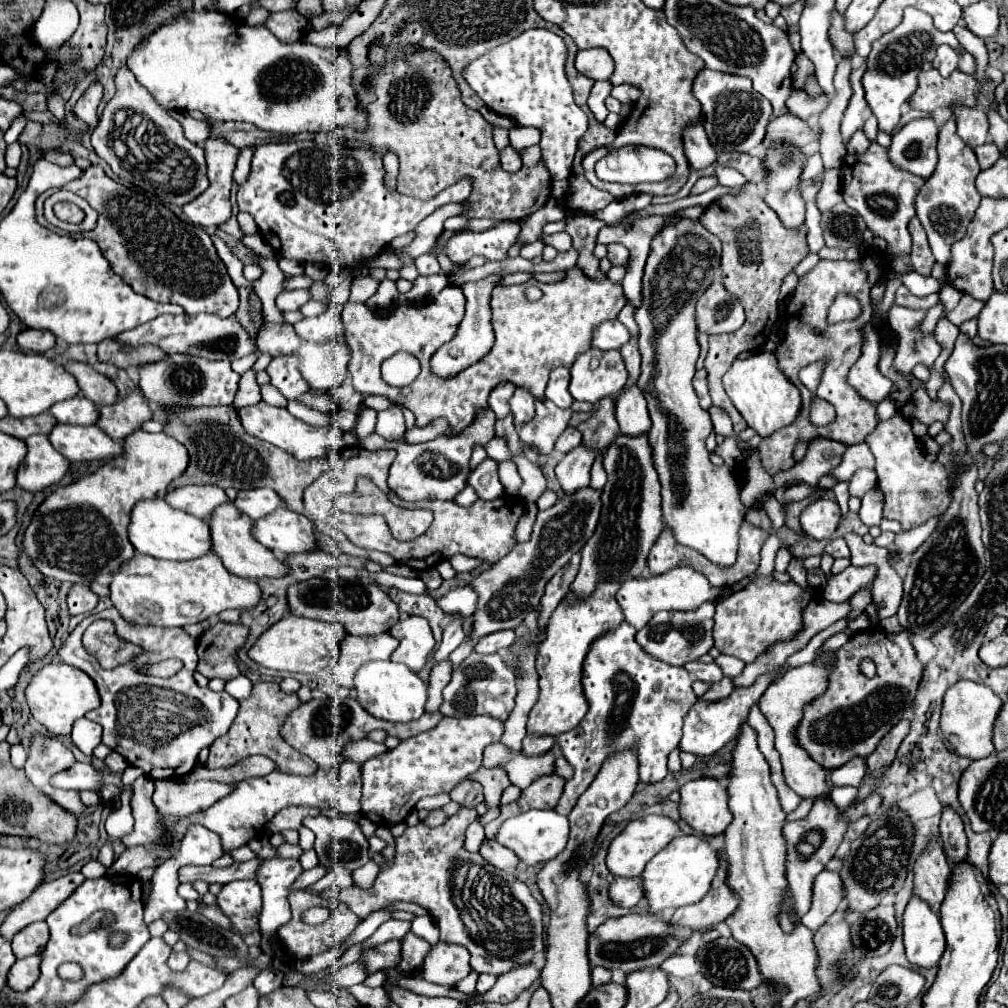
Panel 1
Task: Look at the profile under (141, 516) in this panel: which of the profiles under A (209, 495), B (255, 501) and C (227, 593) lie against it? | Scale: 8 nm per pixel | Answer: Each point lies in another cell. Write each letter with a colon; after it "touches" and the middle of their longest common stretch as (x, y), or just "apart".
A: touches (184, 511)
B: apart
C: touches (172, 560)

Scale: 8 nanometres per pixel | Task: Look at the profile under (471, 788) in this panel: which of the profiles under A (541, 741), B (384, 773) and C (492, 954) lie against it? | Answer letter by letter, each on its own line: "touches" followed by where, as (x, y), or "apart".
A: apart
B: touches (458, 783)
C: touches (468, 807)

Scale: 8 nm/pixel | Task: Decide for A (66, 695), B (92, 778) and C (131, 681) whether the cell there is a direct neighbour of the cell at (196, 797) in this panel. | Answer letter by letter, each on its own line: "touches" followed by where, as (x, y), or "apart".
A: apart
B: apart
C: touches (168, 779)

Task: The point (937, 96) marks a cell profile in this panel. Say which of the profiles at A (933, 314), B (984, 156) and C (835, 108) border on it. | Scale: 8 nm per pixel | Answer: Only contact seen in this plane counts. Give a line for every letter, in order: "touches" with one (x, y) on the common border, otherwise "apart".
A: apart
B: apart
C: apart

